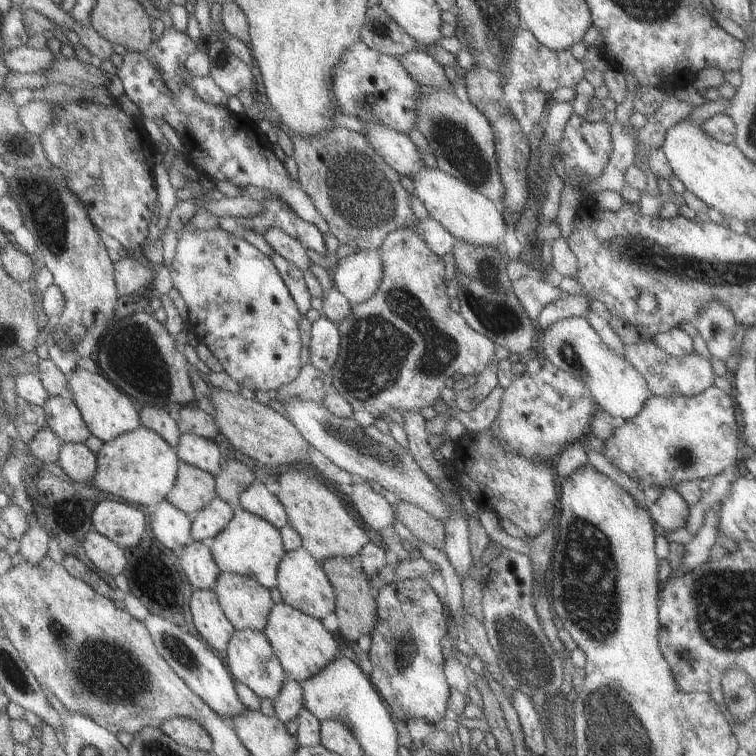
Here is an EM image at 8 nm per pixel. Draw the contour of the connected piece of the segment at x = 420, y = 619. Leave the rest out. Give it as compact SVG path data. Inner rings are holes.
M404 579L391 582L379 590L377 598L377 621L370 631L371 647L369 659L372 670L369 679L375 689L382 694L382 698L388 702L392 714L396 718L407 722L409 719L424 718L430 722L430 726L440 726L446 715L450 714L451 690L445 678L446 658L442 653L442 638L449 635L448 618L444 612L444 606L428 579Z

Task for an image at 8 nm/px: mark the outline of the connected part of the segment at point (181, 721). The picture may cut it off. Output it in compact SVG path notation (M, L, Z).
M172 717L165 720L160 729L172 740L197 751L211 752L211 736L194 719Z

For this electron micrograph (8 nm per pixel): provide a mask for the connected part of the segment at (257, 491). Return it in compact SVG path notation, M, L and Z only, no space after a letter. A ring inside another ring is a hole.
M254 481L239 497L239 506L244 510L270 522L272 526L281 529L288 525L287 512L284 505L266 489L264 483Z

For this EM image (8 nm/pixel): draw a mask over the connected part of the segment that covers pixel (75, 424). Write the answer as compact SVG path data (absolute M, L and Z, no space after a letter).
M50 397L43 404L47 426L50 427L64 443L84 443L91 435L81 412L72 398Z

